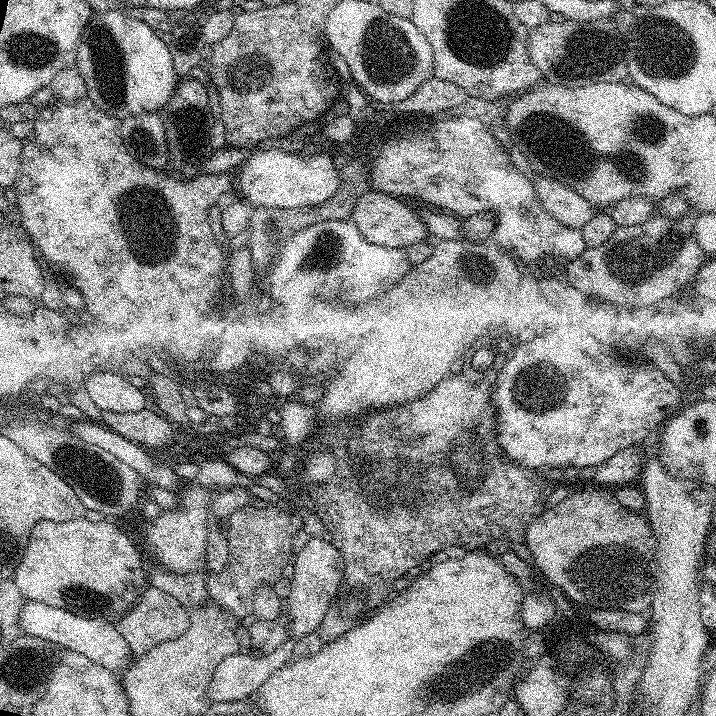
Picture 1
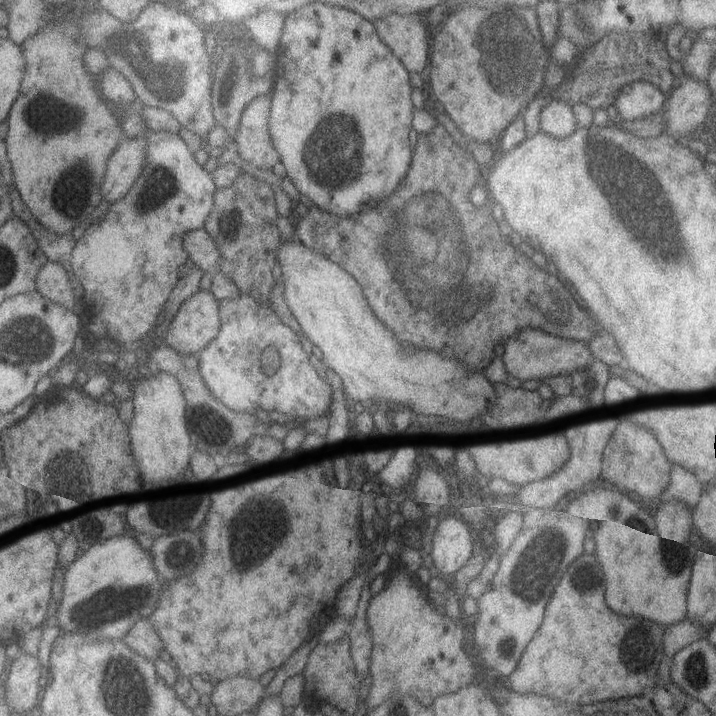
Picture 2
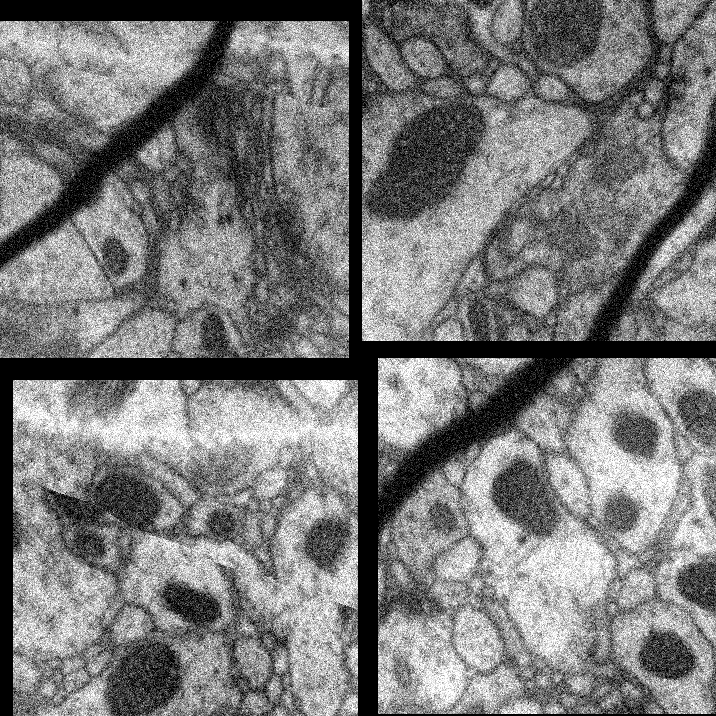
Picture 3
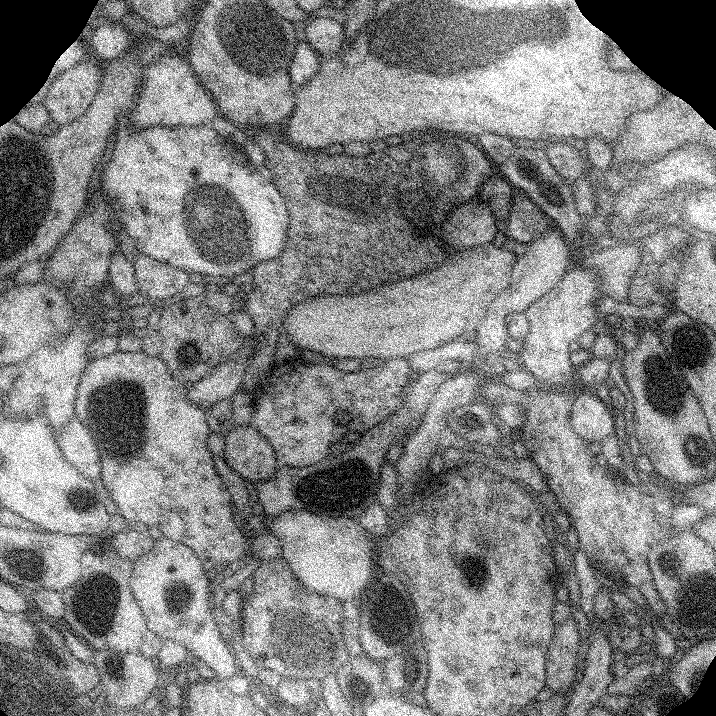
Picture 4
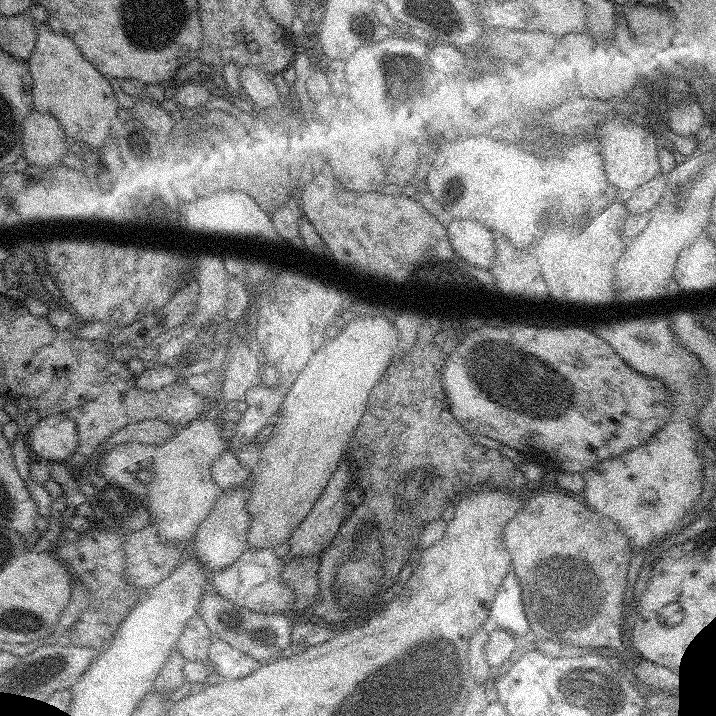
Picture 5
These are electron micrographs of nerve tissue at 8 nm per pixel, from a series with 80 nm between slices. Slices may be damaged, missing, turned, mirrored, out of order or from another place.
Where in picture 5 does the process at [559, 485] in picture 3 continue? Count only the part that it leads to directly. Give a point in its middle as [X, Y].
[473, 242]

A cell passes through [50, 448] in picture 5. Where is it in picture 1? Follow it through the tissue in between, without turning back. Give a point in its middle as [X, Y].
[110, 392]

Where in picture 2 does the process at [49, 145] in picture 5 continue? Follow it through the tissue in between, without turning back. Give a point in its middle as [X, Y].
[143, 640]

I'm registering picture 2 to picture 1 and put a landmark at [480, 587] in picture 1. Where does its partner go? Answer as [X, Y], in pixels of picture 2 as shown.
[534, 182]

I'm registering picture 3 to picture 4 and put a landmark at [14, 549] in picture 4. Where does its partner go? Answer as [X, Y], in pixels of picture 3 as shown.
[715, 499]

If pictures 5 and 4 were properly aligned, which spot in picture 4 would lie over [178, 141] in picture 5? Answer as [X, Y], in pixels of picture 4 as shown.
[319, 667]

